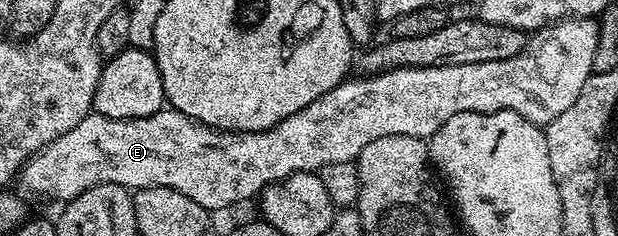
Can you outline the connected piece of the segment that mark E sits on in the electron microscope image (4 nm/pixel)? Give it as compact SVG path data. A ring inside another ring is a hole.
M568 17L559 20L558 23L552 23L550 27L539 28L538 31L530 36L527 47L517 53L516 56L509 57L507 60L481 61L479 64L467 65L437 65L436 67L427 68L393 68L391 71L382 71L379 74L368 74L366 77L362 77L363 79L350 78L348 81L338 83L329 93L317 97L317 101L305 105L305 109L301 109L297 113L285 117L285 121L273 125L268 131L241 131L238 133L233 131L216 131L215 128L207 127L203 123L197 123L194 119L191 119L187 115L182 115L181 112L174 109L164 109L153 113L149 117L141 117L140 119L110 119L104 115L92 113L85 116L81 121L77 121L77 125L73 125L73 129L61 133L61 137L57 137L47 147L41 148L36 155L31 156L23 164L17 176L17 183L20 183L25 190L32 191L35 195L48 195L51 199L63 199L62 201L75 199L81 193L85 193L102 183L112 183L118 187L126 187L128 189L168 187L177 193L185 193L185 197L189 197L189 201L197 201L197 205L201 205L205 210L218 213L218 211L225 210L226 207L233 206L234 203L243 203L246 199L251 198L251 200L254 200L262 192L263 188L268 187L270 183L279 183L285 177L294 175L297 171L313 171L318 173L326 163L350 163L358 160L361 149L365 149L365 145L369 145L369 141L377 141L377 137L408 135L409 137L426 140L428 137L434 135L437 129L441 129L441 125L445 125L445 121L449 121L449 117L457 117L457 113L469 113L470 111L482 111L484 113L489 111L512 111L521 117L525 117L525 121L529 121L530 123L540 125L549 124L557 117L561 117L561 113L565 113L565 109L569 109L569 105L573 105L573 101L575 100L574 95L581 89L581 85L585 85L587 78L592 75L593 57L597 53L598 40L599 23L594 18Z

